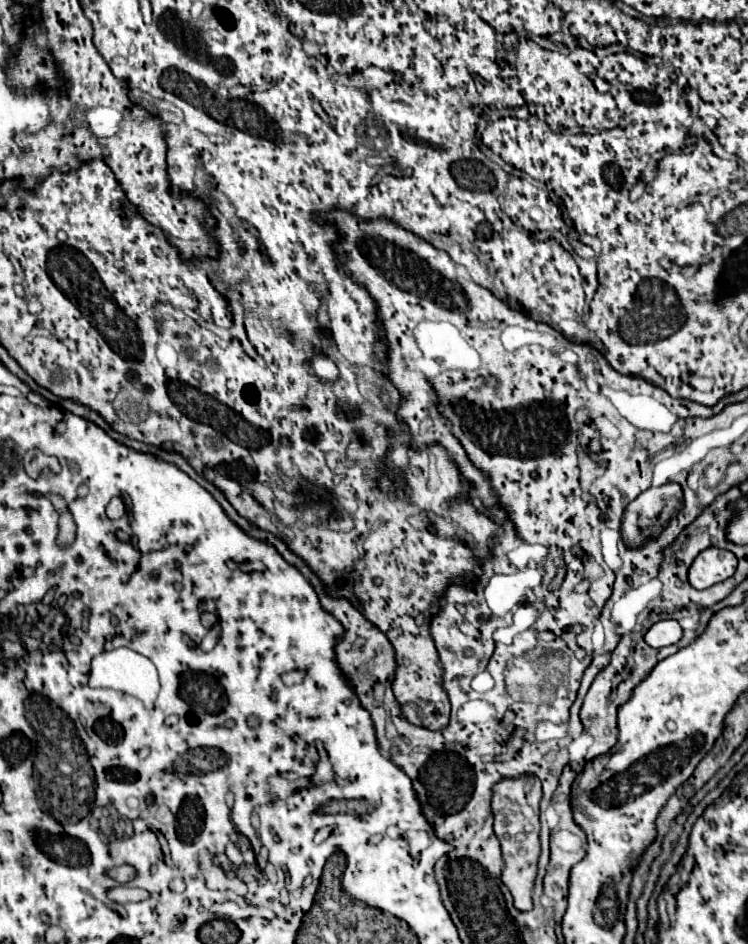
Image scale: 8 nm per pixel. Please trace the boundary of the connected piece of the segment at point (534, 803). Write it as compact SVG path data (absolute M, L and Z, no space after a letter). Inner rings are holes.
M522 777L522 779L504 779L494 789L492 811L494 811L494 831L500 837L502 853L504 853L504 877L502 881L508 885L514 905L520 911L530 911L534 879L538 873L538 857L540 857L540 801L542 801L542 783L538 777Z

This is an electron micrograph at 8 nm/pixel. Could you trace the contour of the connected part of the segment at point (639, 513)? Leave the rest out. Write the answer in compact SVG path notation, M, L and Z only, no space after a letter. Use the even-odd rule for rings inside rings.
M666 483L662 487L650 487L642 495L638 495L624 513L622 519L622 539L628 547L642 547L650 539L658 539L660 533L668 527L668 523L682 511L684 507L684 491L678 483Z

